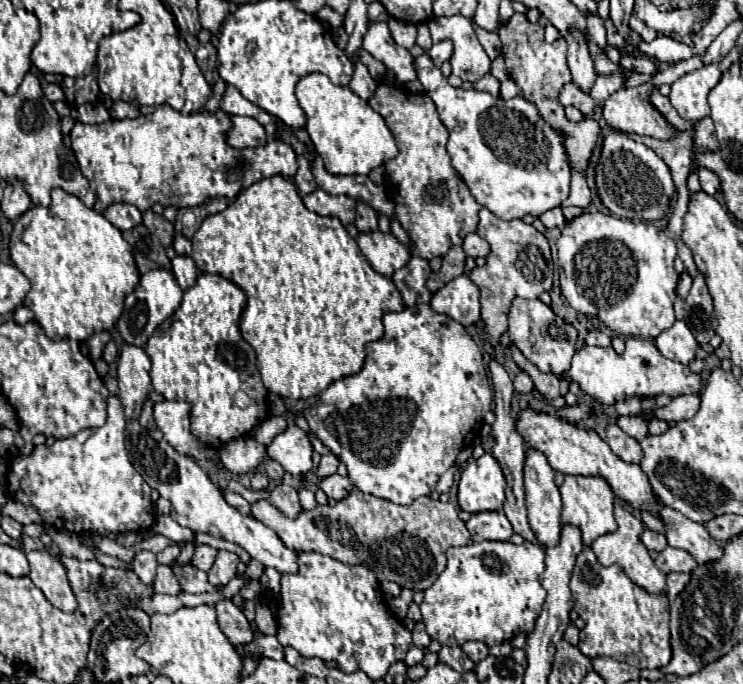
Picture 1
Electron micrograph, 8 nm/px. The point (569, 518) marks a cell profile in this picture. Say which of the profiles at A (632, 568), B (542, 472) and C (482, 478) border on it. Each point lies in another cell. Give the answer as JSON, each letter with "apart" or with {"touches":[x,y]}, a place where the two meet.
{"A":{"touches":[608,532]},"B":{"touches":[561,504]},"C":"apart"}

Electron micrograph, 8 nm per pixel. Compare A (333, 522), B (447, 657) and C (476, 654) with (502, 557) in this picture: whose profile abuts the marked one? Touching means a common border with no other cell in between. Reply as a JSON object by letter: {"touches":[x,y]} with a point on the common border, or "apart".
{"A":{"touches":[446,562]},"B":{"touches":[452,646]},"C":{"touches":[476,640]}}

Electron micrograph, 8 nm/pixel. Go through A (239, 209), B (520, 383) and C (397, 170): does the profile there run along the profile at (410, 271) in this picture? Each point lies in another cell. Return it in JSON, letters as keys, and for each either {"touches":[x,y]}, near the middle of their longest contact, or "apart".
{"A":{"touches":[398,292]},"B":"apart","C":{"touches":[421,256]}}

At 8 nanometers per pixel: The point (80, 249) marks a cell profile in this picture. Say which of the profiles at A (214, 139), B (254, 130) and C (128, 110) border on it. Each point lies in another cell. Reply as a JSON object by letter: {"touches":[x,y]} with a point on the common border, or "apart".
{"A":{"touches":[96,211]},"B":"apart","C":"apart"}

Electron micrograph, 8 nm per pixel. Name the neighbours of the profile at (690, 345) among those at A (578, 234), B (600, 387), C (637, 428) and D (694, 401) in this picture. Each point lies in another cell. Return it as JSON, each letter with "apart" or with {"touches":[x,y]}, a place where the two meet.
{"A":{"touches":[665,328]},"B":{"touches":[666,356]},"C":"apart","D":"apart"}

